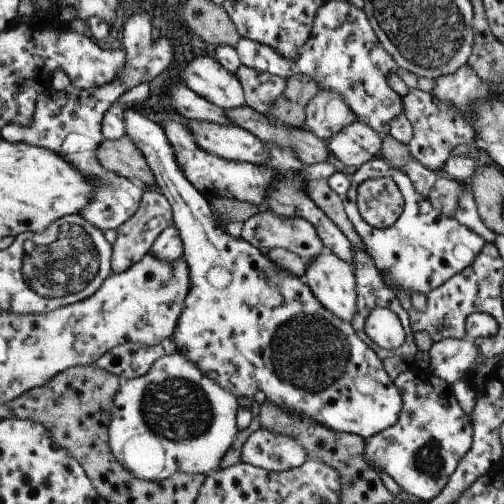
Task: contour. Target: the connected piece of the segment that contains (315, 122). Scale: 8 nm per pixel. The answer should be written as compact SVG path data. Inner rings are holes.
M321 88L305 106L306 128L327 142L356 120L355 112L346 104L343 96L328 88Z

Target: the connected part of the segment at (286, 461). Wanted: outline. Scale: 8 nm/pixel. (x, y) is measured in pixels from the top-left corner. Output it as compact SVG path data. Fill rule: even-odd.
M262 428L248 437L241 450L242 462L276 472L300 468L306 459L304 446L296 439Z

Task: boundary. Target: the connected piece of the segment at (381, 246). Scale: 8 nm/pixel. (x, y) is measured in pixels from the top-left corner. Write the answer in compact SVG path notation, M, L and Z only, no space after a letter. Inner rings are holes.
M376 156L360 168L351 170L351 187L343 198L346 214L354 225L365 250L377 266L385 283L394 289L402 289L408 294L427 295L455 274L468 268L478 256L486 241L458 219L442 215L427 198L422 198L414 188L410 177L402 170L394 168L384 156ZM378 177L394 179L403 194L405 207L400 218L385 229L370 226L362 217L357 205L357 190L362 182Z

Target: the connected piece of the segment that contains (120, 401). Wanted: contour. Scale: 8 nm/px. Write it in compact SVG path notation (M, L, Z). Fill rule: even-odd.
M180 352L160 357L154 361L154 364L152 364L150 370L145 375L128 380L128 383L124 387L119 388L115 394L111 410L112 418L109 421L110 450L116 457L116 460L122 464L128 472L131 472L135 477L147 481L160 482L176 472L186 472L191 475L204 475L206 477L210 472L221 468L224 453L231 447L233 440L236 438L236 433L239 431L238 426L236 426L236 417L240 406L236 399L237 398L231 392L223 389L219 384L216 384L215 380L212 380L203 372L200 372L200 369L183 354L180 354Z

